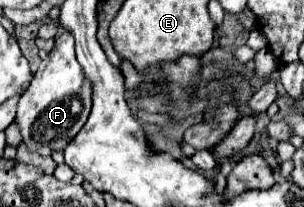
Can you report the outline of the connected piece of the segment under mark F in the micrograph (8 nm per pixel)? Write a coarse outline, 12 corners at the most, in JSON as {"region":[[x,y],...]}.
{"region":[[69,31],[41,61],[17,119],[41,155],[63,151],[91,113]]}

